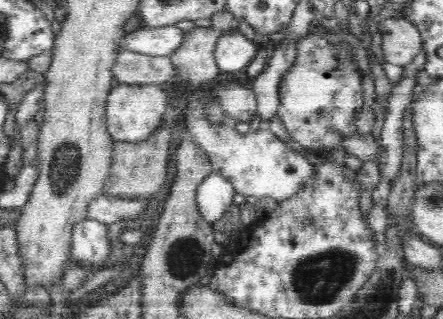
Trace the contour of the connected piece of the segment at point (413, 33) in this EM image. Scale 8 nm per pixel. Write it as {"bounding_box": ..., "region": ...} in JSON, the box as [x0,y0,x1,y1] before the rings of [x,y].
{"bounding_box":[378,16,423,65],"region":[[[402,16],[380,21],[378,31],[382,35],[385,62],[389,64],[409,65],[423,49],[419,28]]]}

